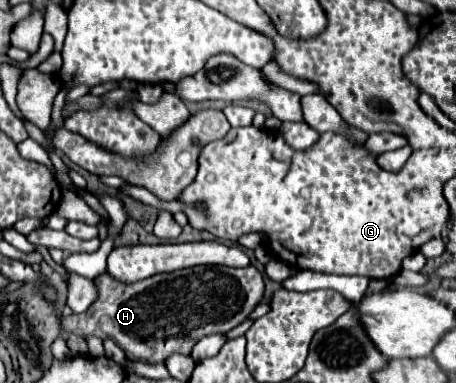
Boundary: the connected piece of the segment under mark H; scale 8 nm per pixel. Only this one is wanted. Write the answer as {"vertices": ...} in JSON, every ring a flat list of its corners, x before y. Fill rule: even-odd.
{"vertices":[[194,266,188,268,188,278,146,278,134,284,122,284,100,274,96,280,98,298,82,314,60,314,60,330,76,336,96,336,100,340,114,340,130,360,144,364,164,364,170,354,188,356,196,342,208,334,224,334,242,324,264,296,264,278,254,266,228,268,228,266]]}

